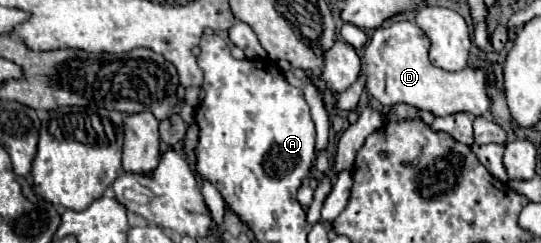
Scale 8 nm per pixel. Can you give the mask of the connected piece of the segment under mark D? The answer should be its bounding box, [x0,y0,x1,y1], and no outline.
[363,20,491,116]

